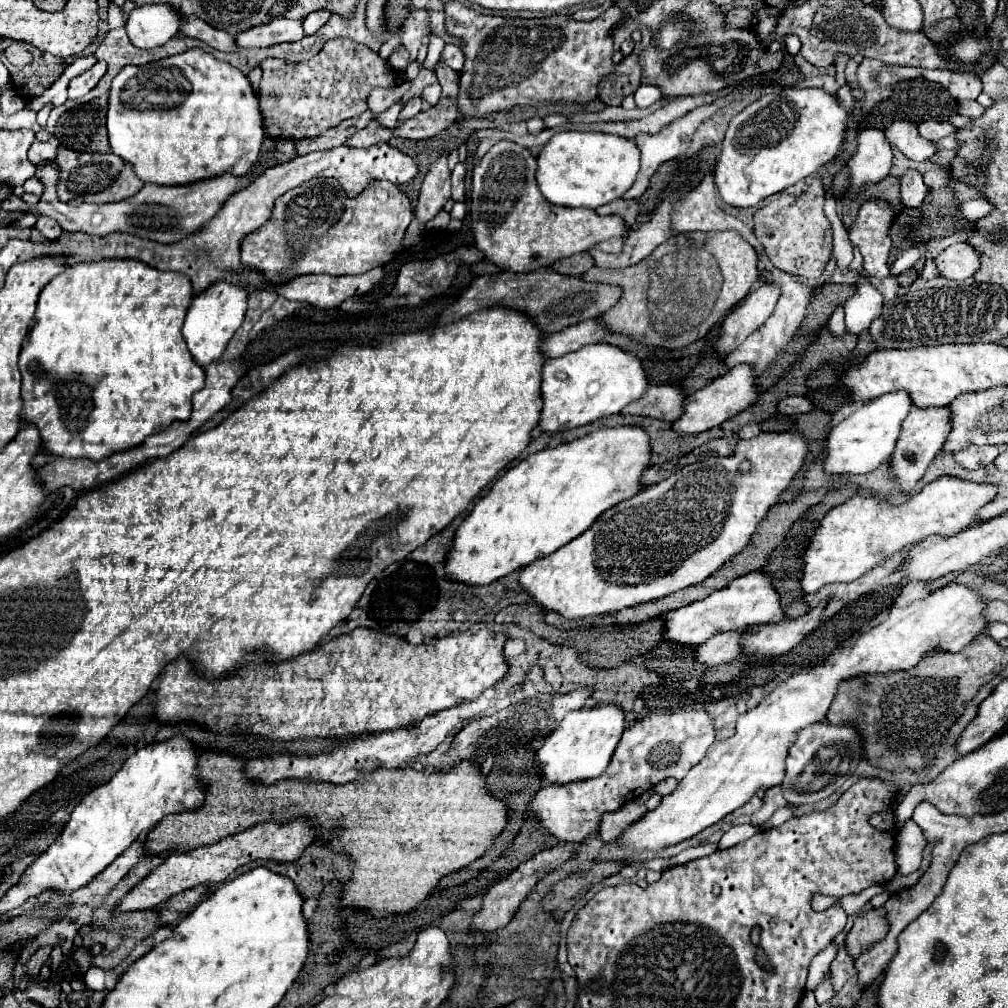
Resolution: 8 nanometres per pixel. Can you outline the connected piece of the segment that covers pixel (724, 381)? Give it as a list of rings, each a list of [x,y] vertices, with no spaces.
[[[735,366],[727,374],[711,380],[705,388],[693,392],[691,396],[685,398],[683,402],[683,416],[671,424],[671,430],[677,436],[693,436],[705,430],[711,430],[713,426],[723,424],[731,416],[739,414],[747,406],[751,406],[757,400],[757,390],[753,382],[753,370],[749,366]]]

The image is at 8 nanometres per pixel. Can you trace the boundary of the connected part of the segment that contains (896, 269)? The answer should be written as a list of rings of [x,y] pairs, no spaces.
[[[919,243],[913,248],[904,251],[890,268],[892,276],[898,276],[907,269],[910,269],[918,260],[921,259],[925,249],[924,243]]]

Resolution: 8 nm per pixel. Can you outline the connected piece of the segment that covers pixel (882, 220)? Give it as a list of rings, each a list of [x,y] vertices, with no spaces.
[[[869,200],[863,202],[855,226],[849,230],[849,238],[859,246],[863,254],[863,270],[873,278],[889,276],[887,254],[891,248],[889,228],[895,214],[887,202]]]

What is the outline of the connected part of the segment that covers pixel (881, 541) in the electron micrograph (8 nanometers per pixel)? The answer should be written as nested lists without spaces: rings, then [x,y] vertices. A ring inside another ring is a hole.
[[[941,476],[899,506],[891,506],[885,500],[859,494],[849,498],[845,504],[835,506],[823,516],[819,528],[807,544],[801,576],[803,594],[817,592],[827,584],[851,582],[873,566],[881,564],[887,556],[915,546],[927,536],[953,536],[965,530],[973,524],[979,508],[995,498],[995,492],[995,486]]]

